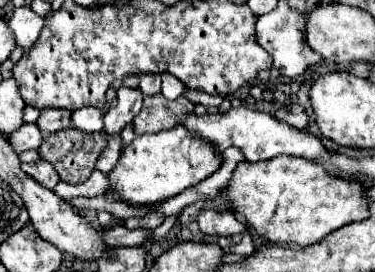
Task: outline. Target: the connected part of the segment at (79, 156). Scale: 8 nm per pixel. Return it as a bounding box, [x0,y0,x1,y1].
[38,128,106,184]

